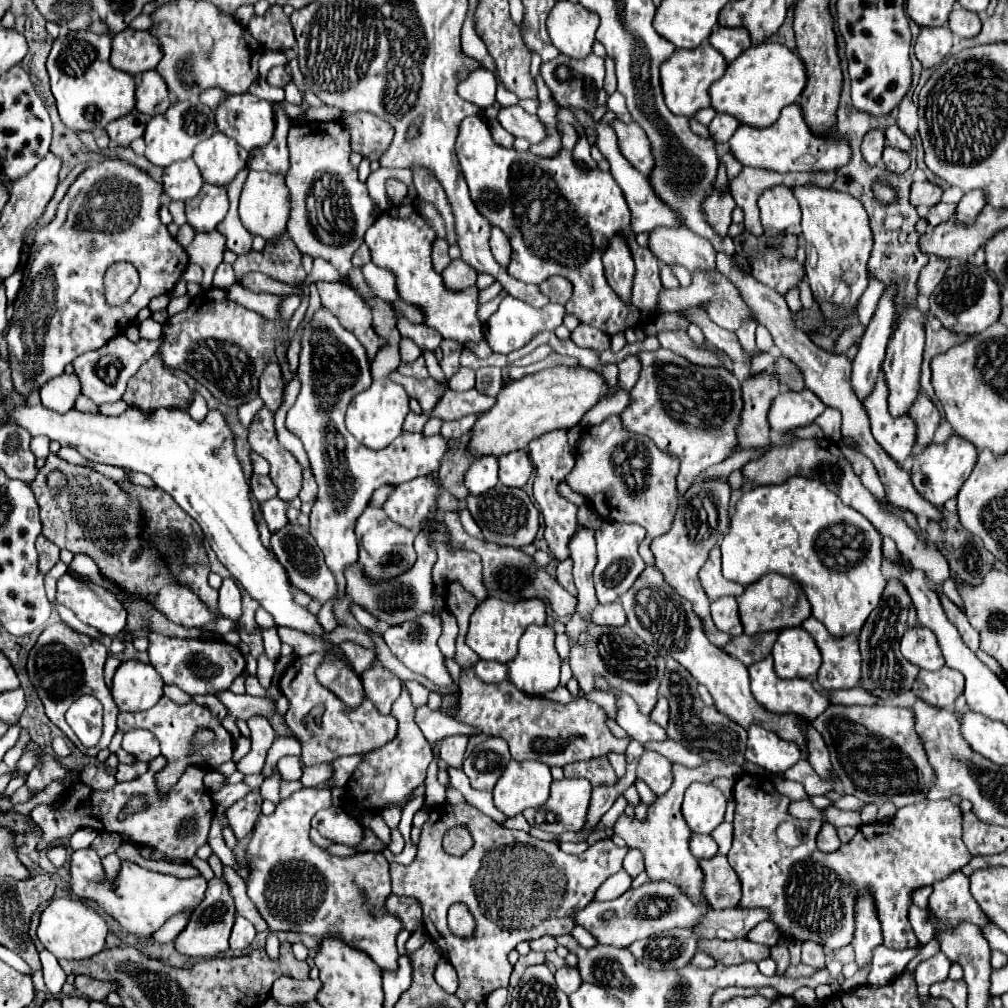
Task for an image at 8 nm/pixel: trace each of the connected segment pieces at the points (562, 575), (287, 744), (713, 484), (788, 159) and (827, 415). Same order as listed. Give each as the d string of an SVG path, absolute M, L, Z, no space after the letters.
M570 558L558 564L558 568L556 568L556 580L558 580L560 586L566 588L572 596L578 594L578 590L576 590L576 586L574 586L574 580L572 580L572 562L570 562Z
M276 737L272 746L267 752L266 762L262 770L264 778L278 772L277 762L280 758L287 755L301 757L301 746L297 740L290 737Z
M702 480L692 484L684 496L680 496L680 504L674 516L674 522L670 530L658 538L652 540L650 550L656 558L656 568L664 574L666 582L678 590L684 598L688 598L694 604L694 612L702 618L706 636L716 646L726 646L730 642L730 636L720 632L712 618L710 618L710 600L700 586L698 570L708 558L708 552L716 546L718 538L728 530L728 502L730 502L730 486L726 480Z
M790 104L782 110L778 122L768 128L754 128L742 124L730 138L730 152L742 162L742 166L766 168L774 172L820 172L838 170L852 158L852 148L846 138L838 138L836 130L828 134L814 134L804 120L804 112L798 104Z
M826 408L826 410L816 418L816 424L822 428L822 432L824 432L826 438L830 438L830 440L834 440L834 442L838 442L838 440L842 438L842 434L840 434L840 414L838 414L838 410Z

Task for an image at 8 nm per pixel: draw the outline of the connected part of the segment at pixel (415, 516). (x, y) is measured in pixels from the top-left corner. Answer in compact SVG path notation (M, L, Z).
M420 476L410 482L394 486L384 502L386 516L410 530L418 530L436 504L440 482L432 476Z

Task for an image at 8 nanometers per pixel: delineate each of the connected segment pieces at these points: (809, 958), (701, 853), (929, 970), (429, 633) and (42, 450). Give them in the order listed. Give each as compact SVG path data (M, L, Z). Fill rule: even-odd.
M806 940L802 944L802 962L808 964L808 966L814 966L814 968L822 968L824 966L824 950L818 942L812 942L812 940Z
M692 834L692 838L690 838L690 850L692 850L692 854L700 860L700 858L712 858L712 856L716 856L718 846L716 846L716 842L712 840L712 836Z
M936 954L930 960L920 962L916 968L916 982L918 982L920 998L928 1000L928 988L934 982L942 982L944 978L948 978L948 970L950 970L950 962L946 960L944 954Z
M420 614L414 620L406 620L398 626L388 626L384 632L384 640L390 646L392 654L412 672L426 676L430 682L436 686L450 686L452 678L444 666L444 656L438 648L438 638L440 638L440 618L436 614Z
M36 436L36 438L32 438L32 442L30 442L30 450L34 452L36 458L46 458L46 456L48 456L48 444L50 444L48 438Z

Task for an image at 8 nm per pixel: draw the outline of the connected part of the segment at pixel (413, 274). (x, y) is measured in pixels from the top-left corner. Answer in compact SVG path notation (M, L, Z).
M412 206L388 208L366 232L366 244L370 248L372 262L394 274L398 296L422 310L424 324L438 330L446 340L456 340L464 346L470 342L478 344L484 340L482 322L478 320L479 290L476 286L460 292L446 288L442 276L436 274L430 258L434 238L434 230L422 220L418 210L412 210Z

